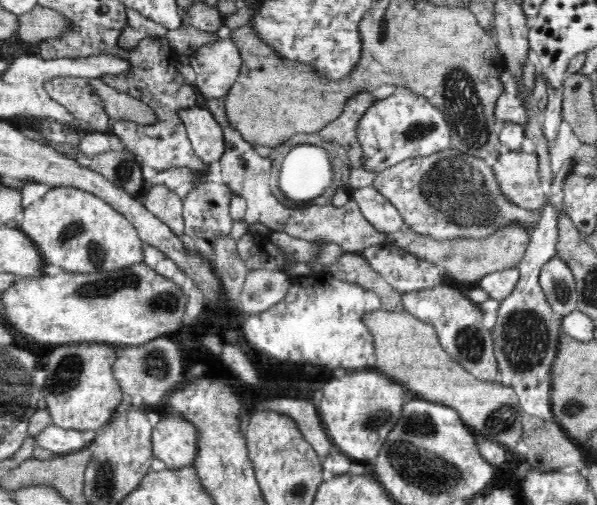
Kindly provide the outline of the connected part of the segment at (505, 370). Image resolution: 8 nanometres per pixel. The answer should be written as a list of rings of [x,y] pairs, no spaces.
[[[546,202],[536,227],[531,230],[531,240],[519,269],[519,281],[511,295],[504,298],[498,311],[498,320],[490,330],[495,341],[496,362],[499,365],[500,384],[512,386],[523,413],[554,421],[551,407],[551,367],[556,355],[563,321],[552,310],[539,283],[544,265],[557,256],[559,208],[556,203]]]

